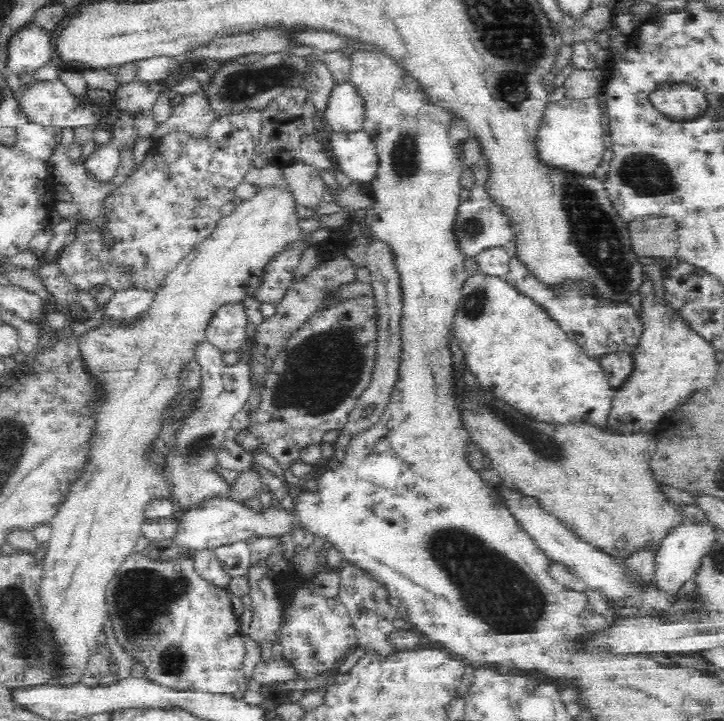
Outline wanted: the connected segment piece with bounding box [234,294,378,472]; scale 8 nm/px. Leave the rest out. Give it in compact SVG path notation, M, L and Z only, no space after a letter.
M330 295L328 296L329 302L322 302L321 309L316 311L305 323L303 323L287 340L285 343L284 350L273 360L272 368L262 376L264 382L263 389L261 390L261 401L258 408L249 411L246 414L246 422L244 426L240 428L240 432L236 433L234 441L236 444L242 446L244 450L248 453L256 454L256 452L266 452L268 456L272 456L274 460L278 463L278 468L280 470L290 470L291 466L301 460L302 453L310 445L320 445L322 441L322 436L328 432L328 430L338 430L340 432L344 431L347 423L347 418L352 409L355 407L356 401L360 398L360 395L366 391L366 388L371 384L371 376L377 361L376 358L376 348L377 348L377 338L378 336L376 330L376 320L377 314L375 311L375 300L373 296L361 296L354 297L347 301L335 302L331 300Z

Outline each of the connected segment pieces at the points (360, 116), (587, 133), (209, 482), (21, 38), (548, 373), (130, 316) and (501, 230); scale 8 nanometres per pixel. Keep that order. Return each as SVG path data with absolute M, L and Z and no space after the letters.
M350 81L335 85L329 94L326 122L336 134L364 131L365 107Z
M565 96L559 102L548 104L536 138L536 149L540 158L548 162L548 165L588 175L593 173L602 160L605 151L602 136L605 134L601 126L601 109L596 97L577 100Z
M251 338L243 348L243 354L238 364L231 367L224 366L220 359L221 351L213 344L204 340L194 342L192 356L200 365L202 393L197 402L197 409L182 423L181 429L177 430L177 446L168 450L167 464L172 473L172 482L175 484L171 489L175 498L186 510L208 496L227 496L227 482L212 472L217 466L214 459L214 450L220 446L220 440L224 440L224 432L230 428L230 421L234 414L242 409L246 400L253 390L252 357L257 340Z
M33 20L20 26L6 44L7 72L32 73L52 56L53 36Z
M482 271L468 275L462 284L460 302L450 330L466 356L468 368L478 376L478 382L484 388L492 388L494 394L510 406L524 414L532 414L536 420L556 424L588 423L609 433L620 434L618 428L609 425L609 412L617 390L609 386L602 367L568 338L543 307L514 288L506 277L488 276Z
M129 288L116 291L105 308L105 314L117 324L131 324L150 308L158 290Z
M481 159L472 167L475 184L469 192L469 199L460 203L456 208L456 216L452 222L452 236L455 239L456 247L465 257L476 256L484 250L502 247L509 247L510 241L513 240L512 231L506 223L506 217L500 213L498 205L494 205L488 195L486 195L485 181L487 180L488 170L486 164Z

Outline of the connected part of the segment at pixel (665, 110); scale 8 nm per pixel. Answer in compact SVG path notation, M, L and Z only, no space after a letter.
M686 82L663 84L651 94L656 109L674 121L692 121L708 111L706 95Z

